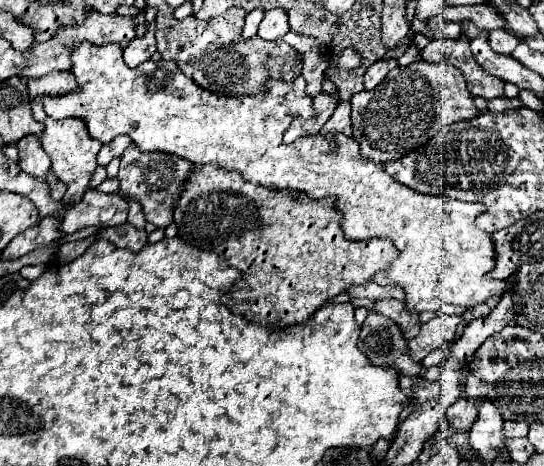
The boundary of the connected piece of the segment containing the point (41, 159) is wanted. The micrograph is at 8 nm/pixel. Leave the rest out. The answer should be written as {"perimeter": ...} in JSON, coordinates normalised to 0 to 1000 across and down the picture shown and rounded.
{"perimeter":[[[61,288],[57,292],[42,292],[35,300],[31,318],[35,318],[35,335],[39,335],[39,343],[35,343],[39,365],[57,373],[57,378],[64,378],[64,382],[72,382],[72,386],[83,382],[90,361],[94,361],[94,343],[83,330],[83,322],[75,318],[72,296],[61,292]]]}

